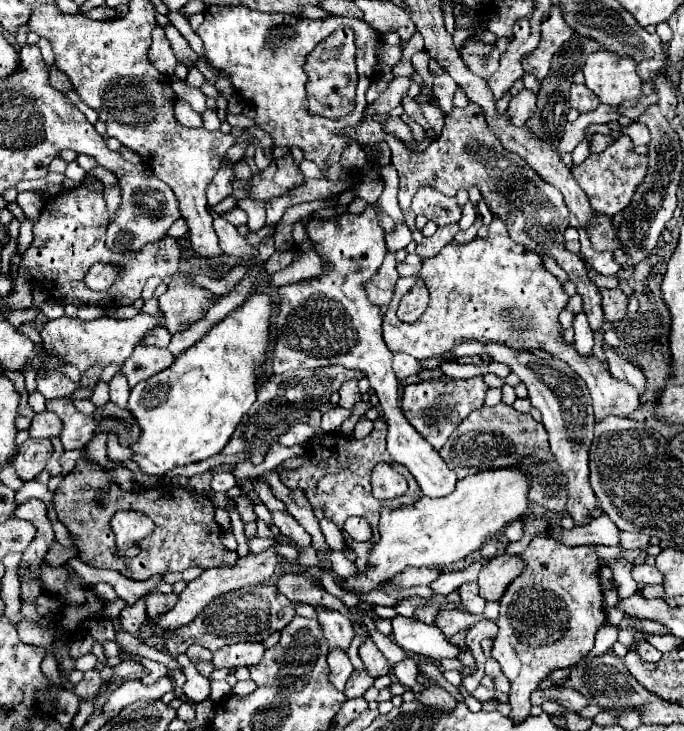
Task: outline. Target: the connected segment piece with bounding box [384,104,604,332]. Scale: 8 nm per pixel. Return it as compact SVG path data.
M470 104L466 108L454 108L450 114L446 114L444 130L438 140L434 140L426 150L408 150L398 138L386 134L384 138L392 150L392 164L398 170L400 176L400 192L398 202L402 212L408 210L412 196L420 186L432 186L444 196L456 196L460 188L476 186L488 208L508 224L508 234L516 244L524 244L526 248L532 248L538 256L552 256L564 272L570 276L570 280L578 286L576 294L582 296L582 310L588 316L590 328L594 332L602 330L604 324L604 312L600 304L600 292L590 282L586 268L580 260L580 256L572 254L564 244L564 230L570 222L570 212L560 196L560 192L544 182L532 168L516 154L508 152L496 134L488 130L488 122L484 120L482 108L476 104Z

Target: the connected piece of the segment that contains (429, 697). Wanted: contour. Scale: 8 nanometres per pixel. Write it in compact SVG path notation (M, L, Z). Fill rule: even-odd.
M428 686L422 696L420 696L420 702L426 704L426 706L432 706L440 712L450 712L452 708L456 708L456 698L450 696L444 688L440 686Z

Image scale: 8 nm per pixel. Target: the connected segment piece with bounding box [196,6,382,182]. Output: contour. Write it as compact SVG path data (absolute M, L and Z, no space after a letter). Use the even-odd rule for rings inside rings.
M206 6L204 22L196 32L204 42L206 60L218 70L230 76L234 90L256 108L256 126L270 134L274 146L298 146L304 152L306 160L312 160L320 166L324 176L334 182L348 182L352 170L340 164L342 152L348 148L350 138L342 136L342 130L348 126L356 126L364 118L364 108L368 106L364 94L372 82L372 74L376 74L378 64L378 46L380 34L370 28L360 18L342 18L328 16L322 20L296 20L296 16L284 16L280 12L256 12L246 6ZM338 26L350 26L356 32L356 48L358 51L356 67L358 76L358 96L356 110L348 114L344 120L326 120L322 116L312 116L306 106L306 72L304 60L314 50L314 46L330 36Z

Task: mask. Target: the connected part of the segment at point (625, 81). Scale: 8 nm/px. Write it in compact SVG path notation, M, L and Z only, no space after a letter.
M598 50L592 52L582 68L584 76L586 76L586 86L600 98L602 104L610 104L610 106L618 106L622 100L632 100L640 96L640 76L636 74L636 62L630 56L620 56L608 50Z

